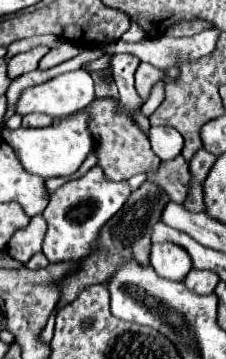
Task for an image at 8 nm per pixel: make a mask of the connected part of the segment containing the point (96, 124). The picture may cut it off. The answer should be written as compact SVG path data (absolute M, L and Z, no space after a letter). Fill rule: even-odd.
M95 99L89 107L81 109L79 113L89 115L89 133L93 135L95 143L93 153L97 155L97 165L105 171L105 177L109 181L127 181L129 177L137 173L147 173L149 169L155 169L161 163L153 153L147 133L139 127L139 123L135 119L129 119L129 115L121 115L117 99Z

